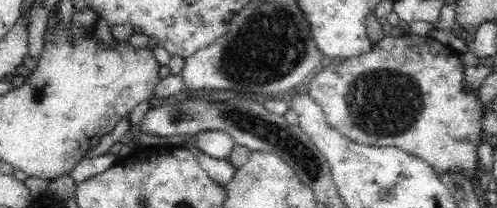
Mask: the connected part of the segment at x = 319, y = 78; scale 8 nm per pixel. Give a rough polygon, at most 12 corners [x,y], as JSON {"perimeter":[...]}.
{"perimeter":[[405,32],[319,68],[329,125],[472,179],[459,56]]}

